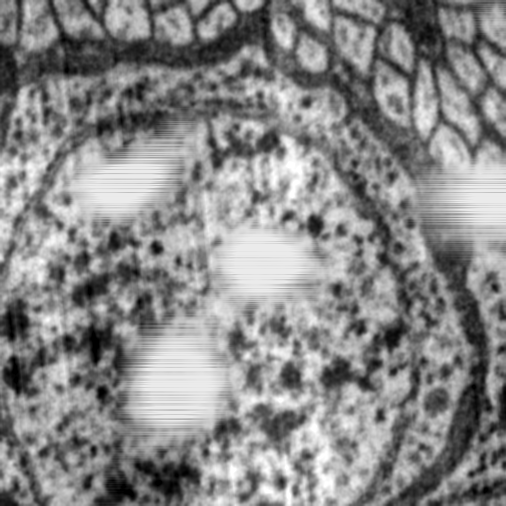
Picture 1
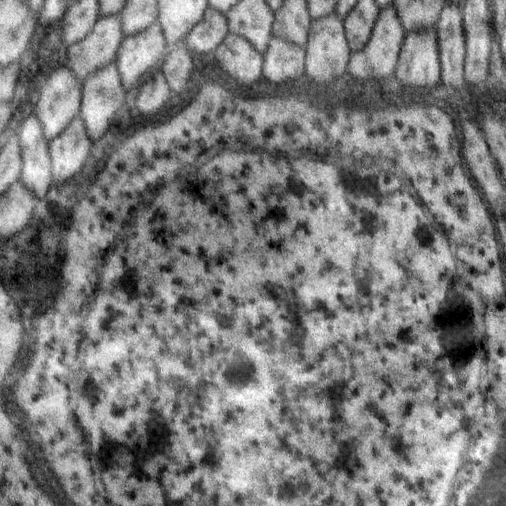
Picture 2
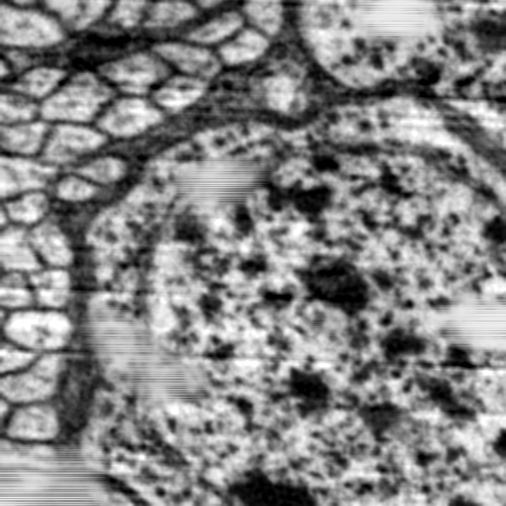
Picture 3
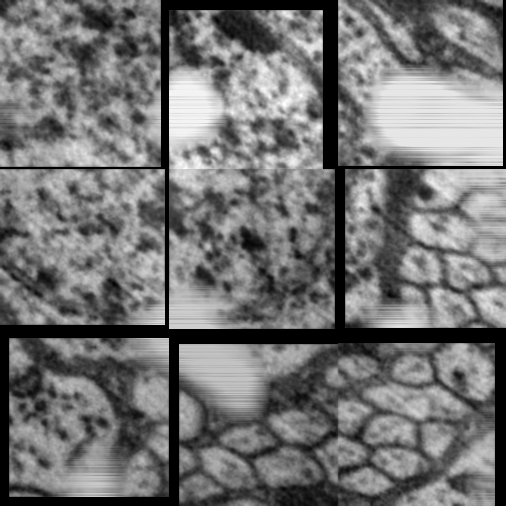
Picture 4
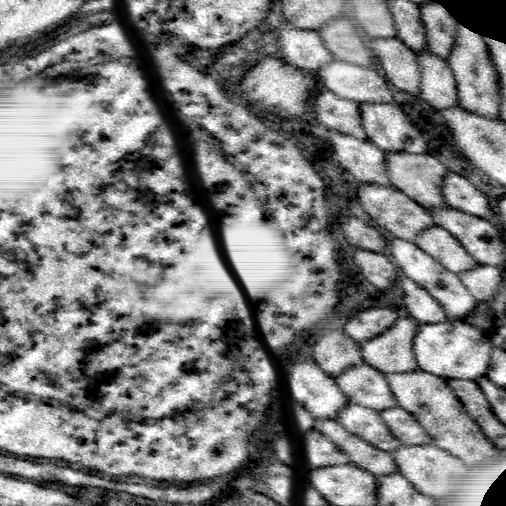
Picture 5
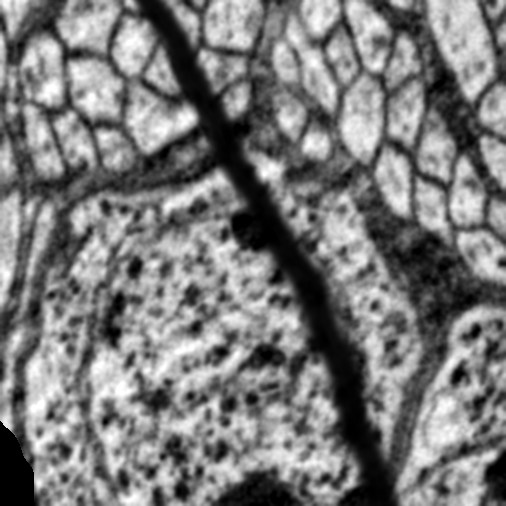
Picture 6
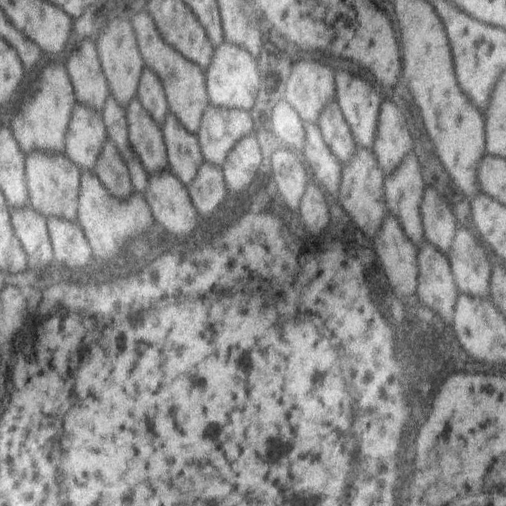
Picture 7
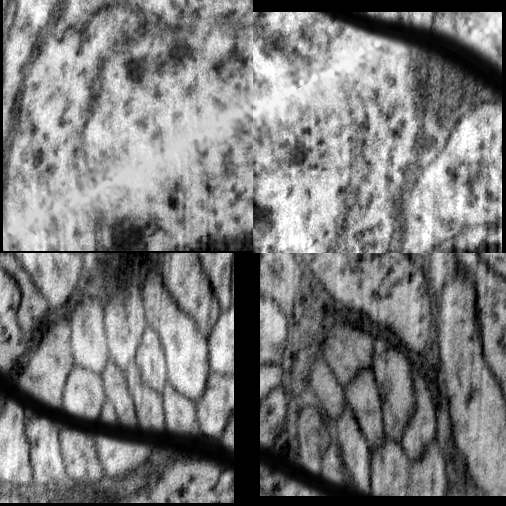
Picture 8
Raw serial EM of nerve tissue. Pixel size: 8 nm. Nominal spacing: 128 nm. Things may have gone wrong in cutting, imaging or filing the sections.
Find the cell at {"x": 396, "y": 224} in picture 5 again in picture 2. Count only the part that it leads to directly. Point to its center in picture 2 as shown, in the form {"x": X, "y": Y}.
{"x": 138, "y": 53}

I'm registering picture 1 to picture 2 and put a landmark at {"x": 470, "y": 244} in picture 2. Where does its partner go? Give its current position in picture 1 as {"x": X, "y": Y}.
{"x": 0, "y": 234}

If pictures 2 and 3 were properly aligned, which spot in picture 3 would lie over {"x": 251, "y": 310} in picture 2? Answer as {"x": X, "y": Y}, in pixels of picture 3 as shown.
{"x": 287, "y": 297}

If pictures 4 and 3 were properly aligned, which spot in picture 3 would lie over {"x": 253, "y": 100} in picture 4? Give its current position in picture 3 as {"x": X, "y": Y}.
{"x": 253, "y": 428}

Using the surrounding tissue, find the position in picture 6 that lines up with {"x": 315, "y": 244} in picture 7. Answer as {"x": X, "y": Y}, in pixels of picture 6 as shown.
{"x": 316, "y": 195}

